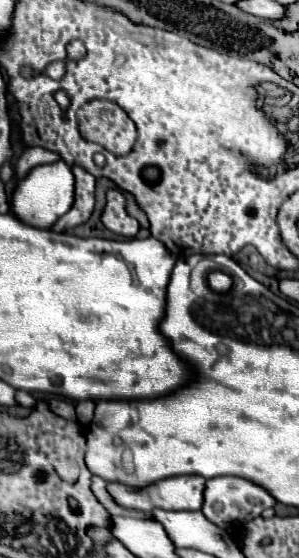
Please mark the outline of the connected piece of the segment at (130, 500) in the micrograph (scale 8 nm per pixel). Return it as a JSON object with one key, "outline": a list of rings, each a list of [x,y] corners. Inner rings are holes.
{"outline":[[[173,476],[173,478],[153,482],[149,486],[143,486],[143,488],[127,486],[127,484],[121,484],[121,482],[109,482],[107,484],[107,492],[113,496],[113,500],[119,502],[119,506],[143,510],[147,514],[153,514],[155,508],[169,510],[169,512],[201,510],[201,506],[203,506],[203,488],[205,488],[205,478],[203,476]]]}

